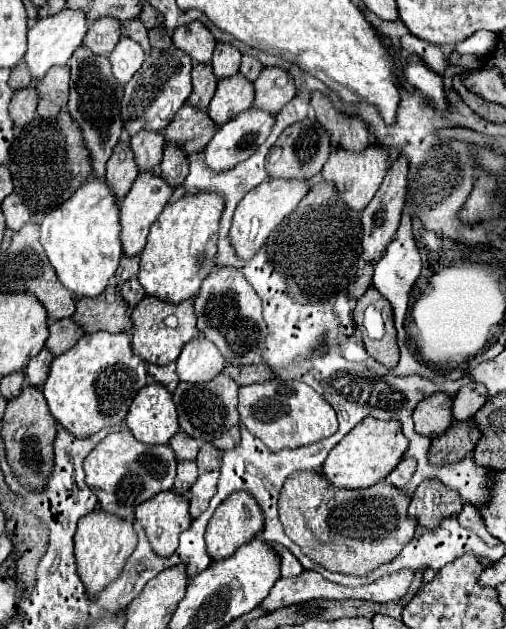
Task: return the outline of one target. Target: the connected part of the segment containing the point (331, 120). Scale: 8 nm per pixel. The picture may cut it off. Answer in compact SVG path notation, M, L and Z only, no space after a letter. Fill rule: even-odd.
M315 92L311 98L311 106L315 110L315 118L323 126L325 132L329 132L331 144L345 148L349 152L363 152L369 146L369 132L365 128L365 122L355 116L345 116L341 112L335 112L329 104L329 100Z

